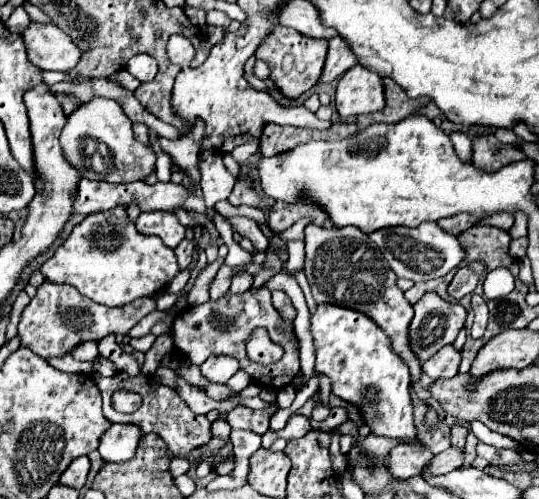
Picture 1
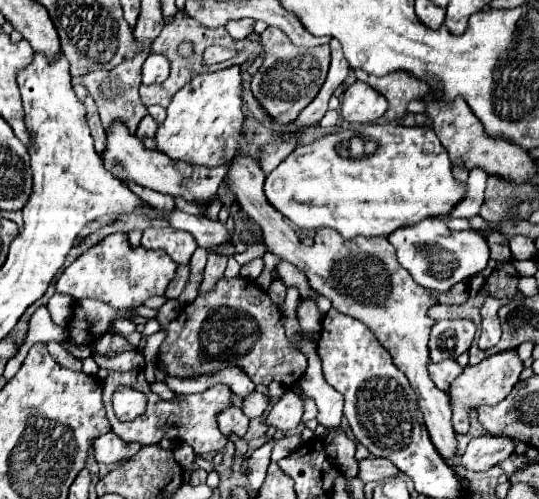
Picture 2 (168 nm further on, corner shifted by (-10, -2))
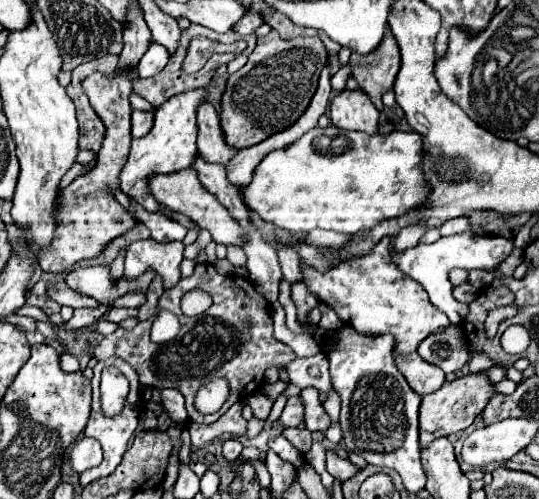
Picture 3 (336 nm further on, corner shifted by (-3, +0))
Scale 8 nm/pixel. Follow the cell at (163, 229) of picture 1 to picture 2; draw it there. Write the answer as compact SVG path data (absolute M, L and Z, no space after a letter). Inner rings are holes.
M146 229L140 245L148 249L166 251L170 259L174 259L174 263L178 265L188 265L194 249L198 247L190 233L174 229Z

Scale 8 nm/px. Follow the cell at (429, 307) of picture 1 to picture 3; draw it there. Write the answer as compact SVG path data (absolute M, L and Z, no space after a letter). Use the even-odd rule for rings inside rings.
M449 325L439 333L425 337L417 353L445 373L455 373L455 369L461 369L467 363L467 347L459 325Z

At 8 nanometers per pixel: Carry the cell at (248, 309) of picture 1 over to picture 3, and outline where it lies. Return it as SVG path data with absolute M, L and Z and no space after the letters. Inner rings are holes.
M199 263L191 277L185 277L175 287L167 289L161 295L157 309L167 309L175 313L181 321L181 331L171 345L169 343L157 345L149 339L151 319L147 319L147 321L139 321L137 327L131 331L125 331L119 327L115 333L103 337L99 345L93 349L93 355L99 361L107 357L119 357L127 361L137 371L141 385L161 387L161 389L163 387L179 389L185 395L189 417L199 423L217 421L223 415L223 411L227 411L243 395L251 395L259 389L259 385L265 379L265 371L269 367L285 369L297 357L285 343L273 337L273 317L271 317L269 301L261 293L257 293L255 285L249 279L239 275L217 273L211 263ZM193 289L201 289L209 293L213 299L213 305L197 317L187 317L181 313L179 301L183 293ZM231 329L235 331L231 333ZM219 377L225 377L229 381L229 387L231 387L229 397L217 413L203 415L195 409L197 391L205 383Z

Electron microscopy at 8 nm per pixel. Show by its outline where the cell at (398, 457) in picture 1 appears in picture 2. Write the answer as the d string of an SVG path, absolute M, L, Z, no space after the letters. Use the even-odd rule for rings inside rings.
M368 457L368 459L358 461L358 477L360 477L364 483L384 481L384 479L396 477L398 473L400 473L400 471L398 471L392 463L388 463L388 459Z

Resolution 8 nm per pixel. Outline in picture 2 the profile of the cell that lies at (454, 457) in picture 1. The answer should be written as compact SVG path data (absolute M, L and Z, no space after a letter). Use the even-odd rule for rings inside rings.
M482 435L468 443L466 453L462 455L462 465L470 471L488 471L494 465L500 465L516 449L514 437L508 435Z

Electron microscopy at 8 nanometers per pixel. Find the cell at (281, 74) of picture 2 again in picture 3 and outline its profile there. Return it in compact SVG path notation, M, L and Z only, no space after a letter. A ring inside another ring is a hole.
M275 31L259 37L249 61L227 79L221 111L221 125L227 143L235 149L251 147L267 139L271 133L291 125L291 121L295 121L295 117L299 117L299 113L309 105L325 63L327 51L319 37L283 41Z

